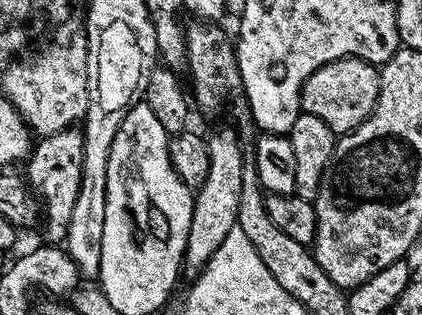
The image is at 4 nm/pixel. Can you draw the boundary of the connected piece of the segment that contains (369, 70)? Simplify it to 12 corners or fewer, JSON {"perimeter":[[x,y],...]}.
{"perimeter":[[335,59],[303,83],[301,111],[335,135],[373,114],[378,66]]}

